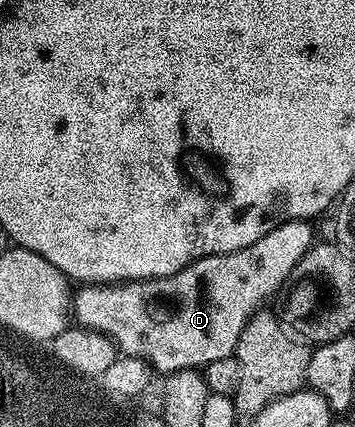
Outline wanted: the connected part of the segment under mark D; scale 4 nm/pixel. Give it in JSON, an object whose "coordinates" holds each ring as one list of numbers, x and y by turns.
{"coordinates":[[298,218,265,232,257,244,249,244,237,252,199,258,175,274,164,278,140,278,137,282,96,282,83,284,73,294,73,318,85,330,104,334,115,344,120,355,140,358,160,375,178,374,181,370,199,370,213,360,232,357,237,340,249,320,264,309,263,301,274,299,283,279,309,252,313,244,310,221]]}

